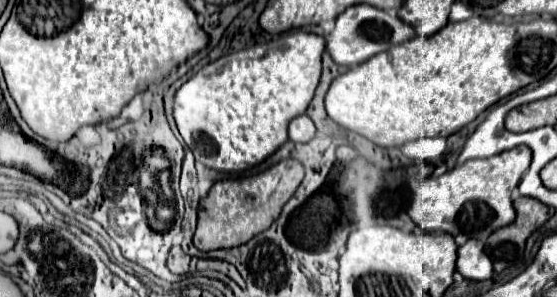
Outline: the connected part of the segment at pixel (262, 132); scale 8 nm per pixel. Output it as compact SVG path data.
M292 30L262 46L252 46L240 52L218 58L192 76L174 98L174 118L186 146L204 166L220 172L240 172L264 162L288 140L288 124L292 118L306 112L314 98L322 72L322 54L326 42L318 34Z

